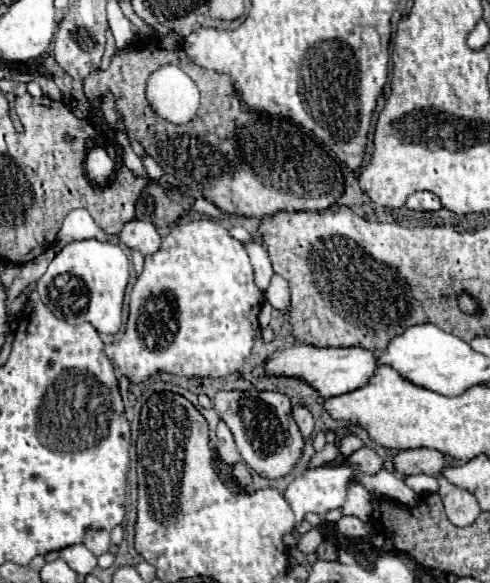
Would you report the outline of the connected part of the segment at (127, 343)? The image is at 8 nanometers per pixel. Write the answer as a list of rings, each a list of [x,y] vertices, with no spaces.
[[[194,220],[176,224],[162,238],[156,254],[148,256],[130,294],[130,318],[120,342],[106,346],[108,358],[118,372],[132,384],[142,384],[156,374],[178,374],[198,378],[222,378],[236,372],[250,354],[256,332],[258,312],[264,294],[254,286],[254,272],[242,242],[228,236],[226,228],[214,220]]]

